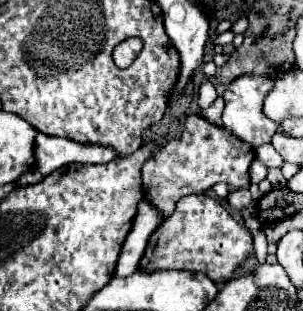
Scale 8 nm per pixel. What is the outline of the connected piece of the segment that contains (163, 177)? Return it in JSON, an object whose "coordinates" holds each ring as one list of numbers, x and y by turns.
{"coordinates":[[192,114,184,122,182,136,168,142,144,164,144,196,164,218,168,218,180,198,188,194,202,194,216,182,226,182,232,188,246,188,250,184,248,168,252,160,254,148,250,144,244,144,232,132,226,132,226,128,214,126,206,118]]}

